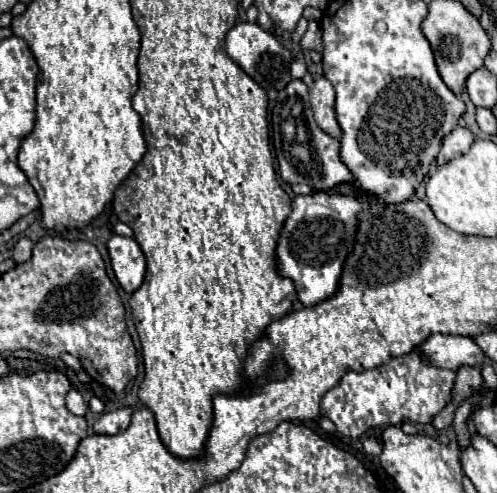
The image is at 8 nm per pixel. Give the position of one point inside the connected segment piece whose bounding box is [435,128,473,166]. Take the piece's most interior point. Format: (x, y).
(458, 142)

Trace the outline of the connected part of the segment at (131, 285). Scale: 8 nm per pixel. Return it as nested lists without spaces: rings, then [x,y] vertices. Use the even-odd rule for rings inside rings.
[[[113,234],[107,242],[113,272],[125,292],[135,292],[145,276],[145,256],[135,238]]]

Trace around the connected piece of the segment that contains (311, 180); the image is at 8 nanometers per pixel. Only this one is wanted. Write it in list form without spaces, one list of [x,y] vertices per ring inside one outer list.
[[[291,80],[279,94],[271,112],[273,146],[279,164],[279,176],[287,184],[307,184],[313,192],[327,192],[343,182],[353,182],[353,174],[341,160],[341,142],[323,132],[311,112],[309,94],[303,80]]]

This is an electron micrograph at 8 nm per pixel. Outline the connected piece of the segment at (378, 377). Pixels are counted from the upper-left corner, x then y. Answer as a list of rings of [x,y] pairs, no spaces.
[[[405,354],[389,360],[387,364],[365,370],[361,374],[347,372],[341,382],[331,388],[321,400],[321,416],[335,422],[337,432],[343,436],[359,438],[373,426],[389,424],[429,424],[433,416],[449,402],[455,372],[435,368],[419,354]]]

